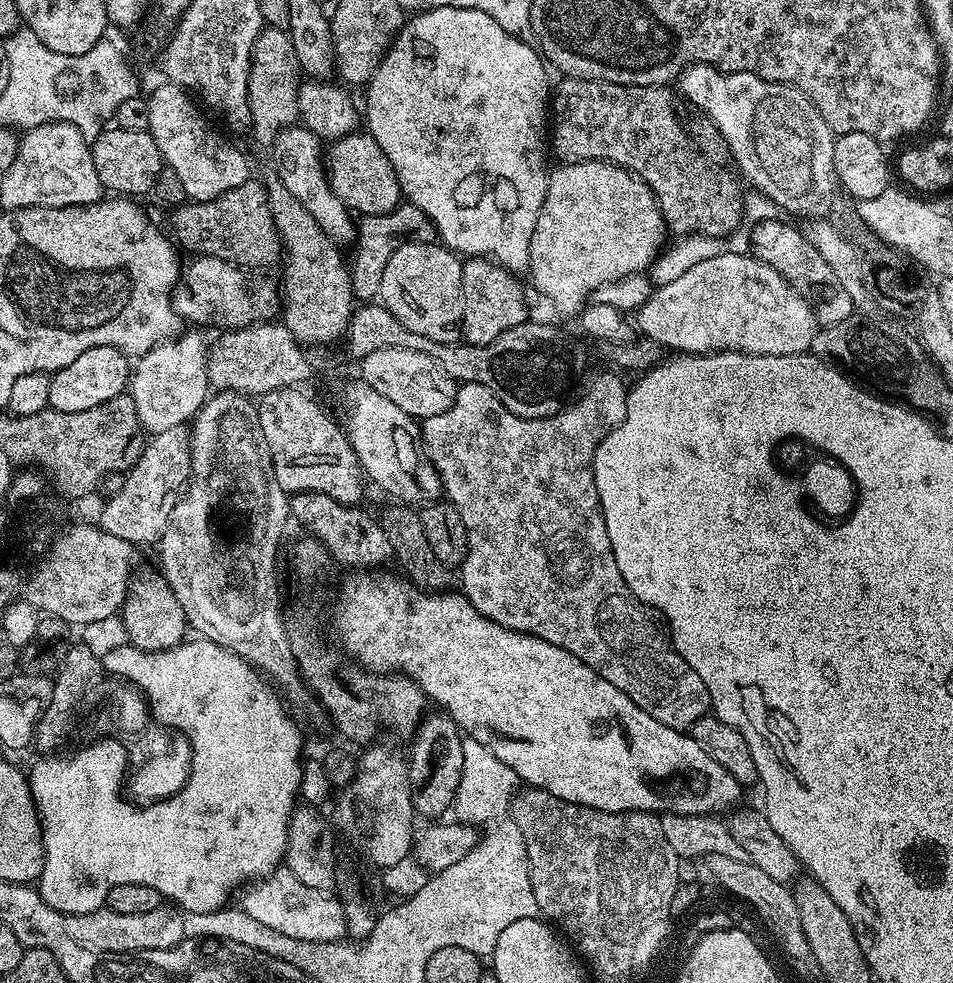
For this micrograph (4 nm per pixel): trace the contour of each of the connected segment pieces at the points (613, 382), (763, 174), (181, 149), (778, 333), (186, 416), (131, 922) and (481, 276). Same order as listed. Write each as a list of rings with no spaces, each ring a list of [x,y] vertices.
[[[612,372],[598,373],[585,386],[584,393],[581,394],[577,404],[572,404],[569,408],[568,405],[561,407],[560,411],[554,415],[542,418],[522,418],[518,414],[510,414],[510,410],[506,410],[506,406],[502,406],[502,402],[498,402],[498,398],[494,398],[494,394],[490,394],[490,390],[486,390],[486,386],[460,384],[457,387],[456,397],[452,405],[442,414],[427,417],[423,421],[422,447],[425,454],[428,455],[429,462],[434,466],[434,470],[440,475],[442,492],[447,503],[453,504],[458,510],[458,514],[462,514],[462,526],[466,527],[468,549],[466,550],[466,558],[460,563],[458,575],[460,575],[460,584],[464,587],[461,588],[462,594],[472,603],[474,610],[478,610],[478,614],[498,622],[498,626],[506,626],[515,632],[537,636],[554,646],[562,646],[562,650],[570,650],[570,654],[582,658],[582,662],[586,662],[586,666],[593,668],[602,678],[606,678],[606,682],[618,686],[618,690],[622,690],[622,694],[626,694],[638,706],[642,706],[642,710],[646,710],[646,714],[650,714],[650,718],[658,718],[658,722],[671,728],[688,730],[691,729],[694,722],[698,722],[698,718],[709,715],[710,705],[706,682],[702,682],[702,678],[698,678],[698,674],[694,674],[694,670],[686,662],[686,658],[678,655],[676,649],[672,647],[669,637],[662,631],[661,625],[659,628],[652,621],[653,613],[640,603],[639,598],[626,586],[622,574],[618,574],[618,562],[614,562],[614,550],[610,546],[610,534],[606,534],[606,522],[600,509],[600,499],[592,473],[592,459],[596,453],[598,442],[607,432],[618,427],[622,418],[626,418],[628,388],[615,376],[617,373]]]
[[[690,64],[678,77],[678,85],[684,91],[684,96],[700,112],[705,112],[707,119],[716,127],[720,133],[720,139],[732,151],[732,156],[736,159],[736,164],[740,167],[739,175],[743,177],[749,185],[751,183],[768,200],[773,200],[780,208],[785,208],[788,212],[793,212],[796,216],[803,218],[824,218],[829,215],[828,211],[832,208],[832,194],[838,190],[836,183],[836,171],[834,170],[834,142],[836,136],[830,126],[818,114],[818,110],[796,87],[791,84],[774,84],[771,80],[764,80],[761,76],[756,76],[752,72],[721,72],[719,68],[712,64]]]
[[[168,81],[160,82],[151,94],[147,95],[147,131],[154,138],[155,145],[164,158],[167,167],[181,179],[189,201],[206,202],[218,195],[240,186],[247,181],[252,172],[245,156],[220,132],[218,132],[198,110],[195,99],[188,90]]]
[[[722,250],[716,256],[698,262],[696,266],[691,267],[690,270],[686,271],[686,274],[680,275],[679,279],[675,279],[674,282],[657,287],[652,295],[648,297],[646,303],[644,303],[641,308],[636,309],[634,319],[636,319],[636,328],[640,331],[637,333],[639,333],[643,339],[650,340],[653,345],[659,347],[661,344],[664,348],[672,348],[668,350],[676,354],[699,354],[702,352],[721,350],[723,352],[745,352],[751,356],[803,356],[812,347],[812,340],[818,331],[818,321],[813,305],[809,303],[809,301],[807,304],[800,296],[803,295],[801,295],[797,289],[793,288],[792,285],[785,280],[784,276],[778,274],[770,265],[762,262],[756,256],[751,254],[745,254],[745,256],[743,256],[740,252]]]
[[[192,328],[192,331],[183,331],[171,340],[166,340],[156,347],[152,347],[146,354],[137,357],[129,375],[128,395],[134,402],[135,413],[138,414],[141,429],[150,436],[163,431],[183,427],[195,416],[210,392],[208,383],[208,349],[210,339]]]
[[[105,906],[90,914],[69,916],[67,922],[70,938],[74,938],[74,942],[78,942],[78,946],[95,952],[166,950],[183,944],[186,939],[184,912],[175,906],[161,906],[146,914],[118,914]]]
[[[480,258],[465,259],[463,266],[460,279],[462,297],[460,330],[463,343],[494,342],[494,338],[498,338],[498,334],[506,334],[506,330],[525,323],[529,319],[528,304],[524,301],[524,288],[516,281],[519,279],[513,278],[507,271]]]

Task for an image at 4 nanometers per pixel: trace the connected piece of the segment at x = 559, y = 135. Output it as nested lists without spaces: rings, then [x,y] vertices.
[[[575,78],[561,79],[561,84],[554,88],[554,95],[550,100],[550,148],[556,151],[557,161],[565,164],[577,164],[583,160],[604,160],[608,164],[616,164],[628,172],[635,172],[636,177],[649,188],[660,203],[660,213],[669,233],[677,232],[677,237],[685,237],[689,233],[700,233],[702,236],[725,238],[740,224],[740,215],[744,212],[744,196],[735,188],[737,177],[728,172],[715,172],[707,164],[705,153],[684,133],[680,120],[676,117],[676,104],[672,101],[672,88],[668,86],[626,86],[625,84],[606,84],[602,80],[578,80]]]

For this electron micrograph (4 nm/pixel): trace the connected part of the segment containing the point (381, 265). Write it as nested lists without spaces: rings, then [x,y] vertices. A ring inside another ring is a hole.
[[[402,202],[394,210],[377,216],[365,216],[359,221],[354,232],[356,253],[350,256],[350,279],[355,299],[368,302],[380,291],[382,270],[386,270],[386,262],[390,262],[390,254],[399,244],[405,242],[428,242],[433,239],[434,229],[430,218],[418,210],[418,206]]]

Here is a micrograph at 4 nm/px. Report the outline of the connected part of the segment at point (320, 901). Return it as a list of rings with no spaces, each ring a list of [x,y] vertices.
[[[286,866],[274,869],[271,874],[249,883],[244,897],[238,900],[238,907],[250,918],[257,919],[270,930],[286,934],[290,938],[305,940],[311,944],[325,944],[345,939],[348,927],[344,917],[344,907],[331,891],[314,890],[314,886],[305,886],[298,882]]]

